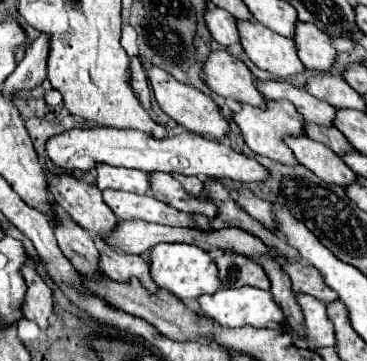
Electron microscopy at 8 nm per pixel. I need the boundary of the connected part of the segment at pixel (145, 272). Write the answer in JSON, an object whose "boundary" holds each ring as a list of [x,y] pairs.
{"boundary":[[[99,246],[99,270],[103,270],[103,274],[107,274],[111,280],[117,280],[117,282],[125,282],[131,276],[135,276],[139,278],[139,282],[143,282],[143,286],[151,294],[157,292],[157,286],[149,274],[149,266],[141,256],[123,254],[107,246]]]}

